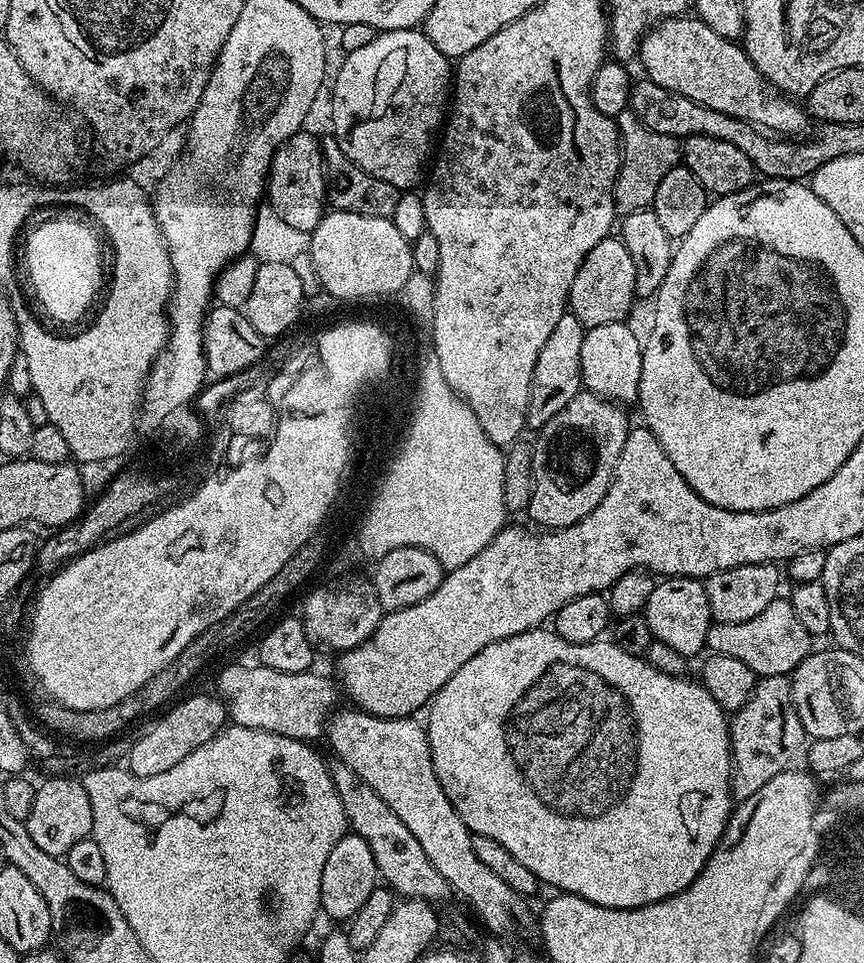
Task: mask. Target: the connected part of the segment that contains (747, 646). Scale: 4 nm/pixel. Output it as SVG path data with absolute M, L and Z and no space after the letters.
M778 598L762 610L762 614L754 614L747 622L730 622L729 624L713 623L708 631L707 647L715 655L738 658L738 662L746 662L750 670L762 676L788 676L813 651L814 638L802 626L798 614L794 614L791 599Z

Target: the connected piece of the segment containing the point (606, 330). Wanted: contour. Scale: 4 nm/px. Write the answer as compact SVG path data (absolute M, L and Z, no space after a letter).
M606 322L606 326L594 326L585 331L582 338L582 374L583 387L595 396L604 396L621 405L635 401L640 395L642 378L641 337L636 337L634 329L628 322Z

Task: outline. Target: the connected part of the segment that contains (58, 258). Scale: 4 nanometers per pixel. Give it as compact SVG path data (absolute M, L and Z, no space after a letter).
M54 218L38 225L28 236L24 248L24 260L26 262L25 273L36 282L36 288L40 292L40 298L46 302L46 308L62 320L76 318L90 302L98 278L100 278L100 268L98 263L104 258L104 252L100 246L102 238L97 225L89 221L82 221L76 218Z

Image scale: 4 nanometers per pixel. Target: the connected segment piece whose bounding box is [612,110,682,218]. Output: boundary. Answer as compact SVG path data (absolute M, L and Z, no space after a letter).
M631 110L615 117L615 121L616 129L620 132L622 151L618 178L612 193L617 217L623 218L643 208L651 209L654 194L658 191L662 178L666 178L666 174L670 174L670 170L681 163L682 144L675 136L650 130Z

